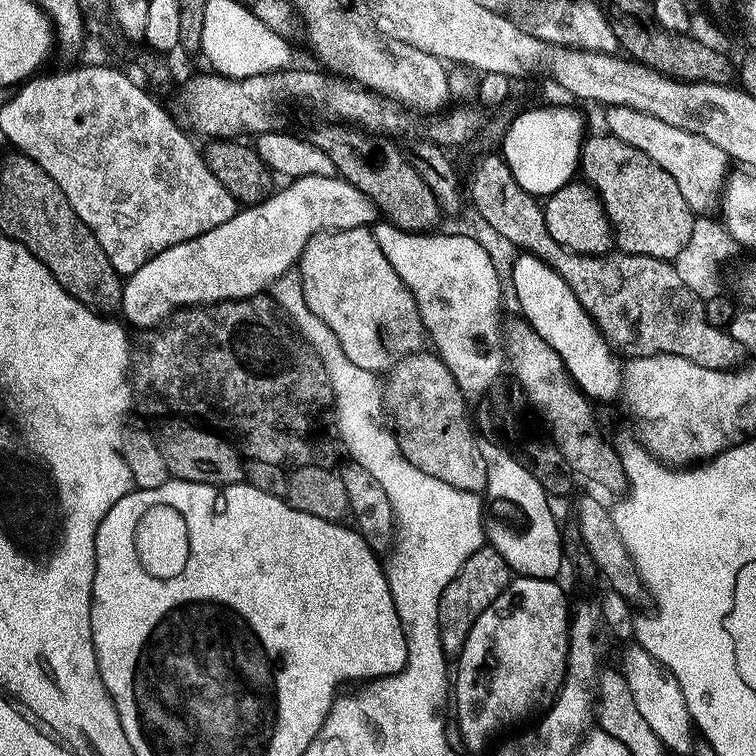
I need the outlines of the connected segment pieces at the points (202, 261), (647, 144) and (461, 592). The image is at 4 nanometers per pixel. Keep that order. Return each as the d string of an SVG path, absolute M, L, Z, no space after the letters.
M338 175L303 176L285 184L288 185L281 192L280 189L273 191L262 203L241 207L221 225L196 238L190 238L189 241L163 248L156 256L146 260L138 271L131 273L123 281L123 319L133 329L136 327L136 330L147 330L163 324L172 313L179 312L182 308L259 296L275 280L282 279L291 268L293 271L297 267L300 253L310 237L318 235L319 232L341 232L347 228L362 228L377 223L375 202Z
M611 105L605 112L608 112L604 116L604 124L608 127L605 129L658 162L658 166L662 166L662 170L666 170L666 174L678 182L678 190L693 213L700 215L708 211L710 202L715 203L720 198L722 185L730 170L730 158L718 150L718 146L706 142L706 138L698 134L678 130L678 126L666 126L666 122L658 122L658 118L633 108Z
M491 546L474 550L474 554L470 554L470 558L462 562L458 574L454 574L450 586L446 586L446 590L442 590L438 598L438 634L445 657L459 657L474 622L478 622L478 614L482 614L482 610L486 610L486 606L490 606L490 602L494 602L494 598L502 594L502 590L506 590L512 579L512 567Z

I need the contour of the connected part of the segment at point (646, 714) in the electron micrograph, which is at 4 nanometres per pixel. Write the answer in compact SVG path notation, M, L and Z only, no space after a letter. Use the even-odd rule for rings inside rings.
M637 643L627 645L622 656L620 671L628 684L628 689L646 723L654 731L669 753L686 754L692 748L692 738L696 736L694 721L682 695L678 680L661 667L648 651Z

